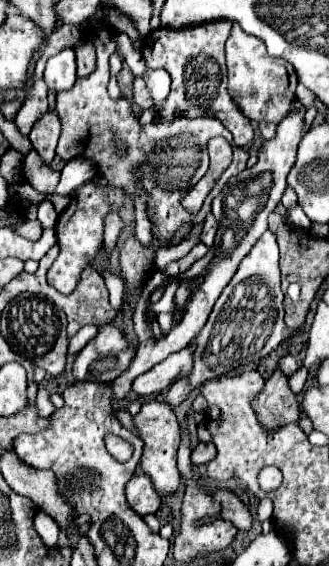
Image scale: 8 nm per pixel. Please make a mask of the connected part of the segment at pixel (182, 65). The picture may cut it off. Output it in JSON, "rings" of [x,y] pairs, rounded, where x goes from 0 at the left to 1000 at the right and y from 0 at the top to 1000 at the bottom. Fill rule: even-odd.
{"rings":[[[635,37],[599,48],[562,51],[508,51],[483,48],[453,58],[435,72],[429,94],[447,118],[502,122],[520,133],[520,164],[489,182],[471,186],[471,217],[520,217],[538,203],[562,207],[653,207],[666,210],[708,239],[714,256],[757,256],[769,246],[769,221],[733,200],[733,193],[708,182],[690,147],[678,147],[678,122],[684,122],[684,72],[702,55],[702,37]]]}

